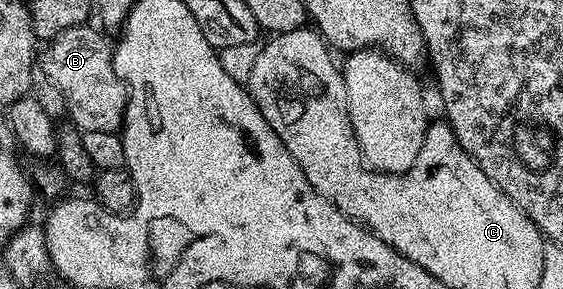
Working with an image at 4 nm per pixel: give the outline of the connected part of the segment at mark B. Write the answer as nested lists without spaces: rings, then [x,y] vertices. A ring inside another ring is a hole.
[[[87,24],[68,28],[59,38],[53,39],[40,58],[44,72],[64,92],[69,121],[79,130],[88,132],[119,133],[126,118],[126,83],[114,67],[114,51],[106,43],[107,35],[101,29],[93,30]],[[43,57],[43,58],[42,58]]]

